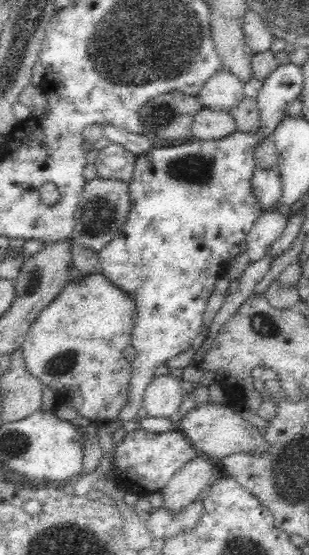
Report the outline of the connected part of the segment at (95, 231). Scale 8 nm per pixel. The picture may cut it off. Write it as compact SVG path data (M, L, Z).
M96 178L87 181L75 215L73 238L82 247L99 252L124 227L132 207L130 185L120 179Z

